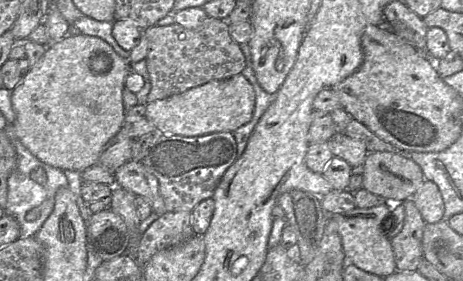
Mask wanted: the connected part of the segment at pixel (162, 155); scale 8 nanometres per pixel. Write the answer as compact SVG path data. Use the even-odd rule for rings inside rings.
M232 132L193 137L159 134L141 162L158 179L167 211L192 212L201 201L212 198L225 171L237 158L237 143Z

